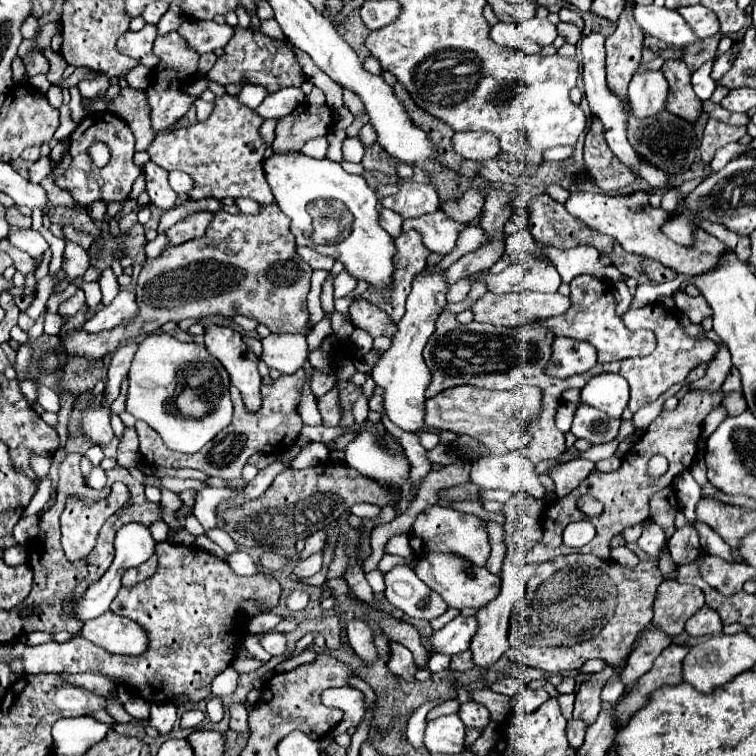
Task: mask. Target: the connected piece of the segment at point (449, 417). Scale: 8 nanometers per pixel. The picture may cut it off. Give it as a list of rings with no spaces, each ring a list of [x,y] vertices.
[[[470,385],[452,387],[442,391],[440,395],[426,401],[424,409],[424,425],[428,429],[446,429],[458,435],[470,435],[476,441],[490,447],[494,453],[506,453],[512,449],[524,449],[530,441],[530,433],[520,427],[520,423],[512,417],[516,411],[528,411],[536,415],[540,411],[540,389],[532,385],[516,387],[514,391],[490,391],[490,389],[476,389]]]

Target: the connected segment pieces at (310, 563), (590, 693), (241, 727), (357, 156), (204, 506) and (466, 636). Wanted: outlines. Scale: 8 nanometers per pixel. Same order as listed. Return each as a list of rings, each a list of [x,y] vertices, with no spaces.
[[[314,553],[294,567],[294,575],[300,579],[306,579],[306,577],[316,575],[320,571],[320,567],[322,567],[322,553]]]
[[[604,667],[600,673],[592,673],[586,681],[582,681],[580,689],[576,691],[576,703],[574,703],[574,717],[582,719],[586,725],[592,725],[600,713],[600,691],[604,683],[614,675],[612,667]]]
[[[234,705],[230,707],[230,729],[236,733],[250,731],[248,727],[248,711],[244,705]]]
[[[358,137],[344,141],[344,145],[342,145],[342,157],[344,157],[344,161],[350,161],[350,163],[360,163],[362,161],[364,147],[358,141]]]
[[[202,489],[196,495],[196,503],[194,503],[194,515],[198,517],[198,521],[204,525],[204,529],[214,529],[216,527],[216,505],[224,499],[240,495],[244,489],[234,491],[229,489]]]
[[[458,615],[442,629],[432,631],[428,645],[434,653],[456,655],[470,647],[470,639],[474,637],[474,633],[476,633],[476,619]]]

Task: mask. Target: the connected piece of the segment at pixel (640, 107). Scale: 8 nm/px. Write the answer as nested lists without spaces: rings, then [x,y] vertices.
[[[662,69],[638,71],[632,77],[630,87],[628,87],[632,113],[634,113],[634,117],[640,117],[640,119],[664,111],[666,95],[668,95],[668,81],[666,81]]]

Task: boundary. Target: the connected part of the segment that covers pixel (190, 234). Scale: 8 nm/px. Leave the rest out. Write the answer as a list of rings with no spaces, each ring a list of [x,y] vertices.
[[[198,211],[198,213],[188,215],[180,223],[176,223],[174,227],[170,227],[166,231],[166,237],[168,237],[168,245],[166,247],[174,247],[174,245],[186,243],[190,239],[202,237],[204,231],[206,231],[206,227],[208,227],[208,223],[210,223],[210,217],[212,217],[212,213]]]

